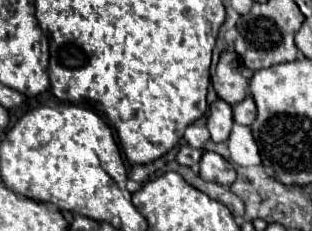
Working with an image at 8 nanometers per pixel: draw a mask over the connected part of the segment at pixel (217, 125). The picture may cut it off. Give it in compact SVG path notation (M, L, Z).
M216 100L210 106L210 116L208 116L208 130L212 136L212 142L224 142L230 136L232 130L232 106L228 106L224 100Z

